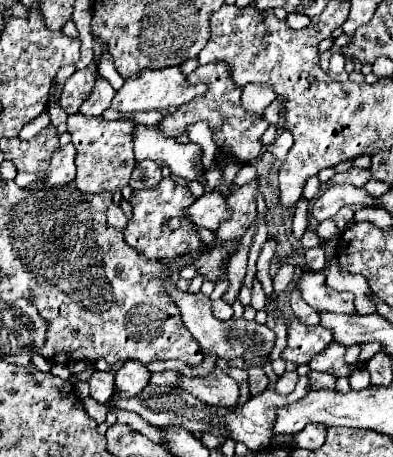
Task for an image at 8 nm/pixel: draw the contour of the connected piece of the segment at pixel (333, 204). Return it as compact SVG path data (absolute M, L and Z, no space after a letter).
M335 185L335 187L325 189L317 199L313 199L313 207L311 207L309 215L317 223L321 223L325 219L331 219L345 205L375 207L377 199L371 197L365 189L357 189L353 185Z

